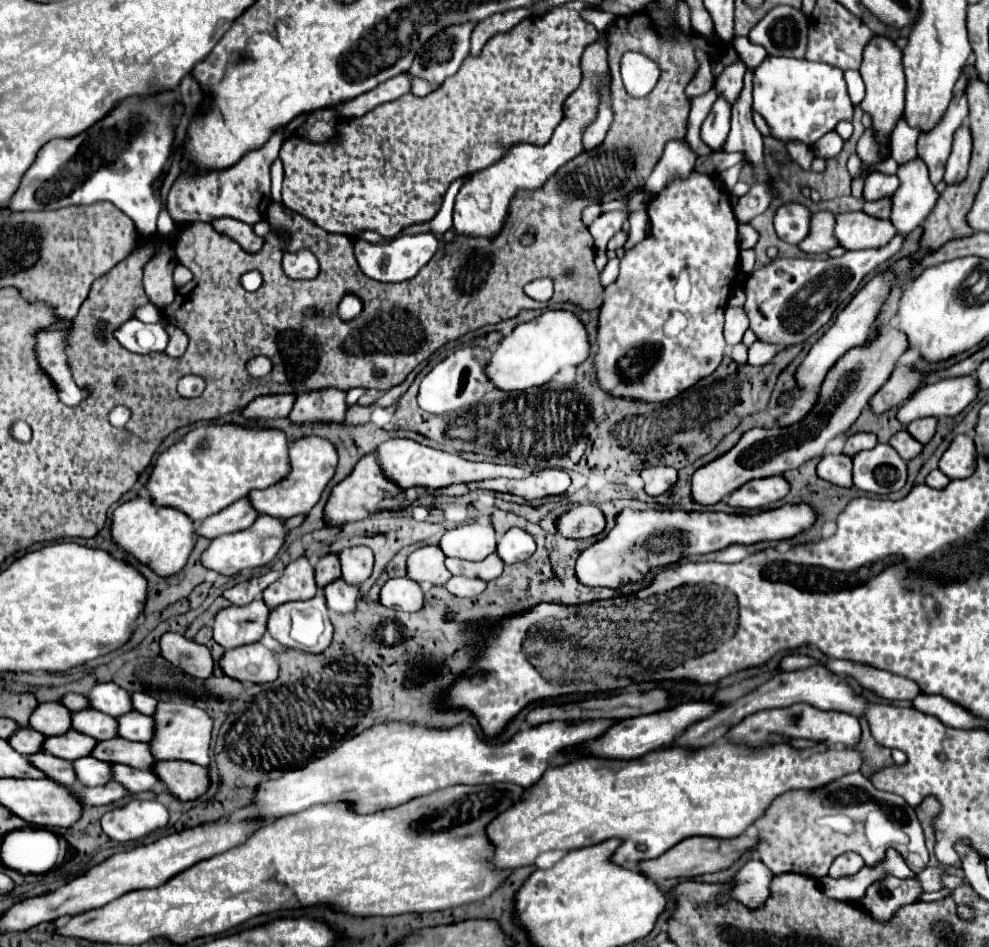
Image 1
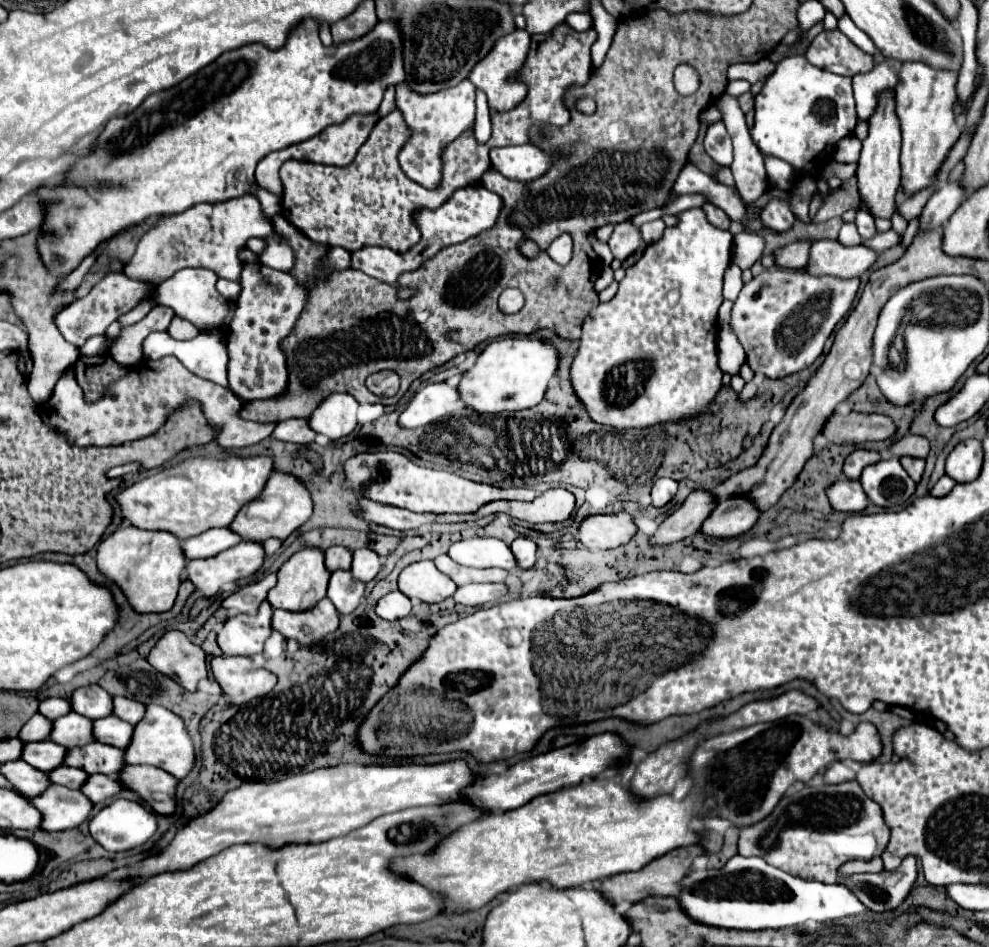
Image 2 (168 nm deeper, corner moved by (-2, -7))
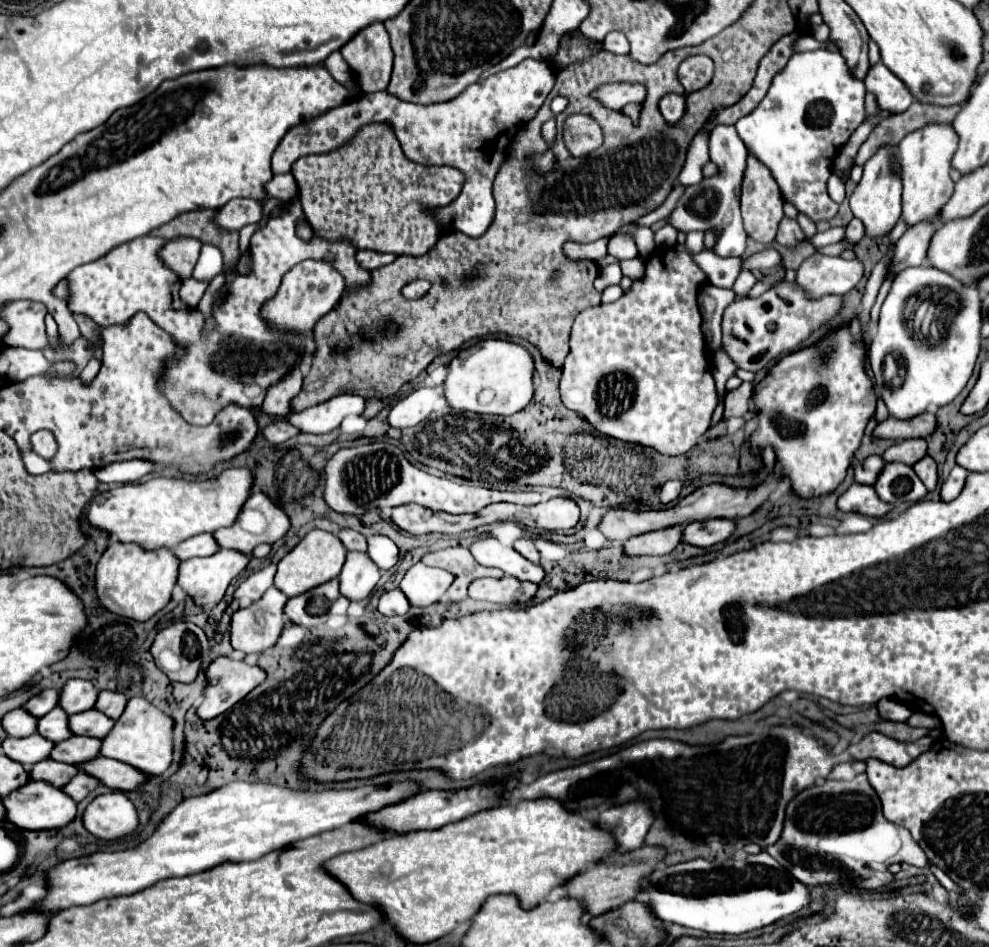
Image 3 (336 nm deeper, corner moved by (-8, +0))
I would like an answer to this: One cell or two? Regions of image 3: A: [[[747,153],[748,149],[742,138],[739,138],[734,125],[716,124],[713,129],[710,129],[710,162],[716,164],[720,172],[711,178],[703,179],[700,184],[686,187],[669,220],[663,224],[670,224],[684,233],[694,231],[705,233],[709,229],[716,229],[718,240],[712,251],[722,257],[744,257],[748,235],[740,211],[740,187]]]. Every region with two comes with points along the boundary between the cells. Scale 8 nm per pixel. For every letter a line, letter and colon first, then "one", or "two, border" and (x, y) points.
A: one

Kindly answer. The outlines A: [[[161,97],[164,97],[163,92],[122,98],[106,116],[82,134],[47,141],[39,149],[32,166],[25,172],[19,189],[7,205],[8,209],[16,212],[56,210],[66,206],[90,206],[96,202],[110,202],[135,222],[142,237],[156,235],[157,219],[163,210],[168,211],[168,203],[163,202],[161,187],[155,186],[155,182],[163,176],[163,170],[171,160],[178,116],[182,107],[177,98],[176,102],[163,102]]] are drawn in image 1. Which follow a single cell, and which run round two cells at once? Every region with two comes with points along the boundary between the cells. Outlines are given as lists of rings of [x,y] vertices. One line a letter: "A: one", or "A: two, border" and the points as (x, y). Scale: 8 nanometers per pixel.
A: one

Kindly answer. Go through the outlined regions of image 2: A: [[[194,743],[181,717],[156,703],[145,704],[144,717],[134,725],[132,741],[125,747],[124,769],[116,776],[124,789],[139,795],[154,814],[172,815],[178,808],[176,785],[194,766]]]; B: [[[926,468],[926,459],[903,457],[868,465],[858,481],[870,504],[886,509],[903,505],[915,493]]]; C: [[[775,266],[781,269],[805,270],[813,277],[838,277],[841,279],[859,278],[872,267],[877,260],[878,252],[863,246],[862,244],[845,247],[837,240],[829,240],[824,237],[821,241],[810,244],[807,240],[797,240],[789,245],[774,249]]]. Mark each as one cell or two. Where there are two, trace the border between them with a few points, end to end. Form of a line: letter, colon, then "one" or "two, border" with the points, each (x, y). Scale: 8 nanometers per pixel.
A: two, border (126, 764), (148, 764), (162, 768), (177, 780)
B: two, border (900, 460), (900, 464), (906, 473), (916, 483)
C: two, border (811, 244), (808, 249), (808, 258), (803, 266), (804, 269)

